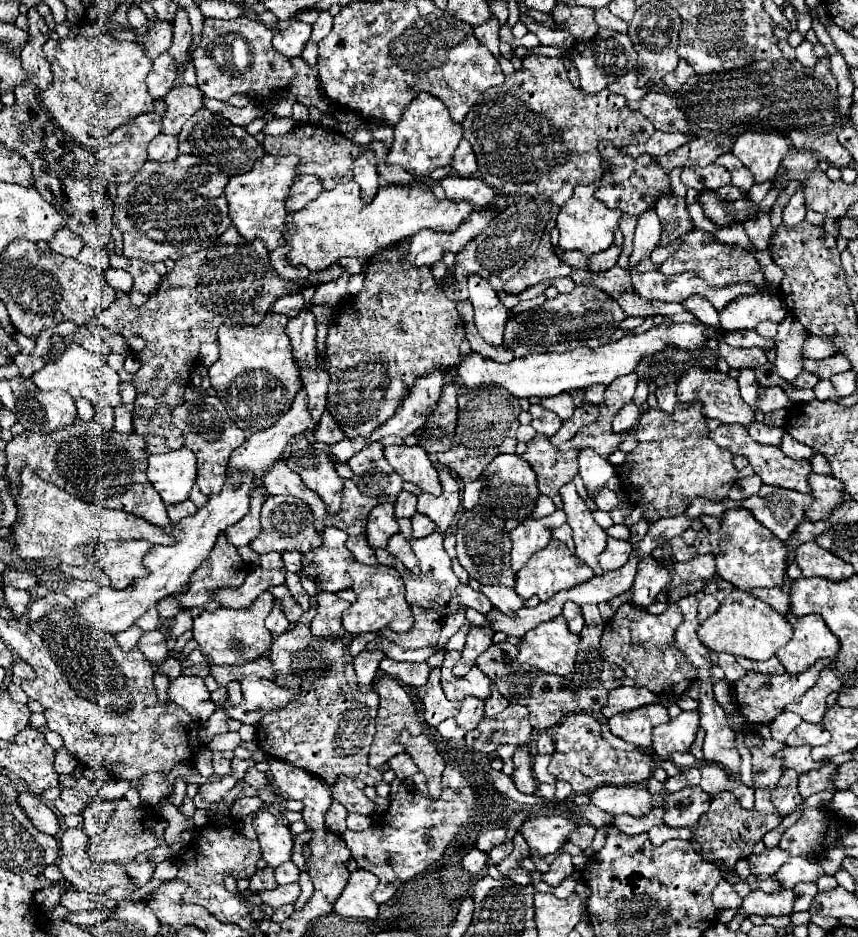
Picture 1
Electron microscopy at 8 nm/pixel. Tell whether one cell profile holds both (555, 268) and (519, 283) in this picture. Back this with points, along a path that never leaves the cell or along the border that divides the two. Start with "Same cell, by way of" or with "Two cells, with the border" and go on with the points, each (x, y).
Same cell, by way of (539, 276)

